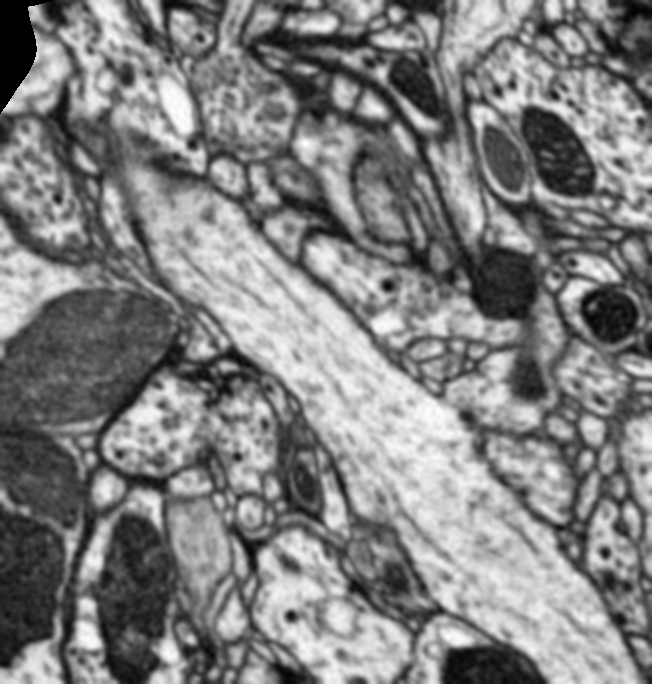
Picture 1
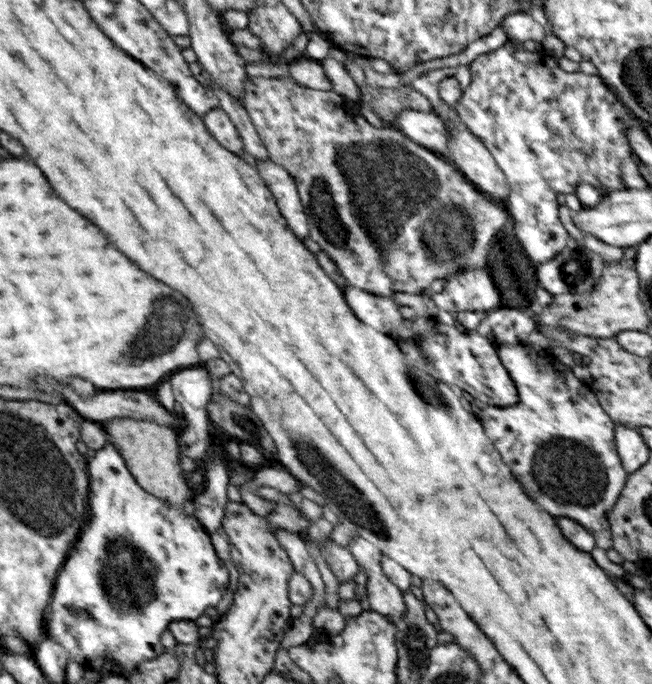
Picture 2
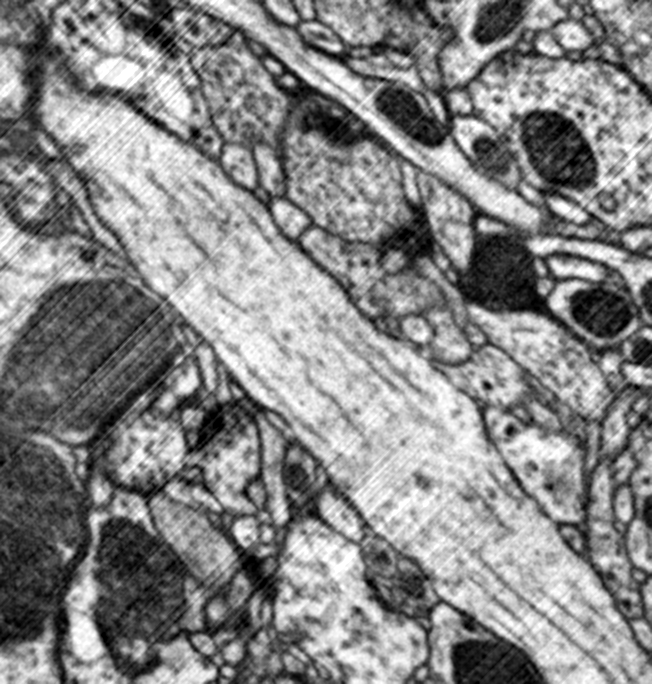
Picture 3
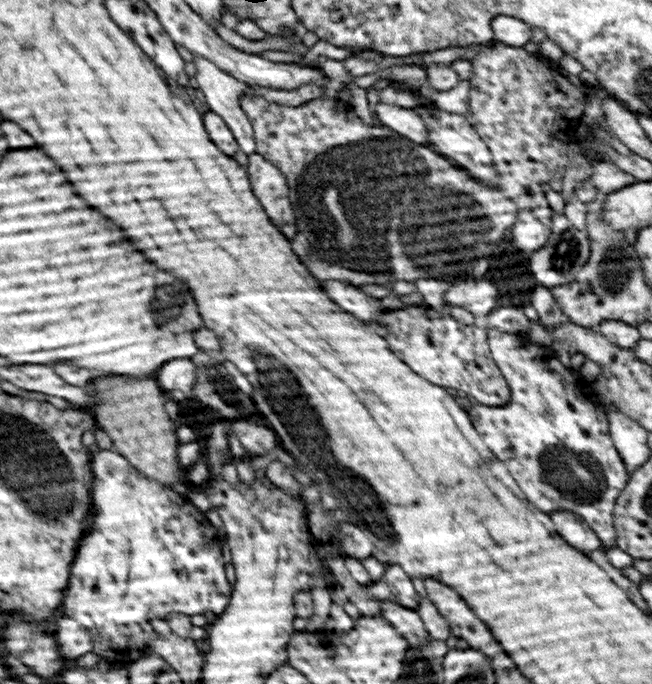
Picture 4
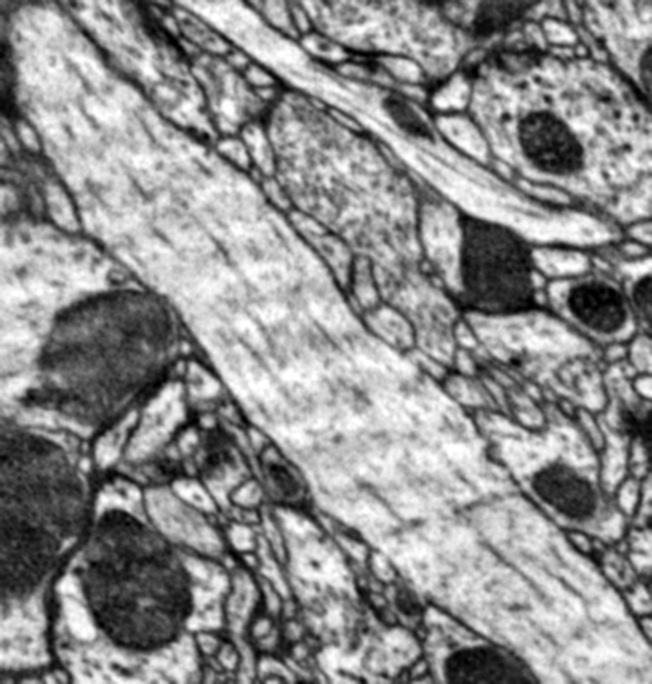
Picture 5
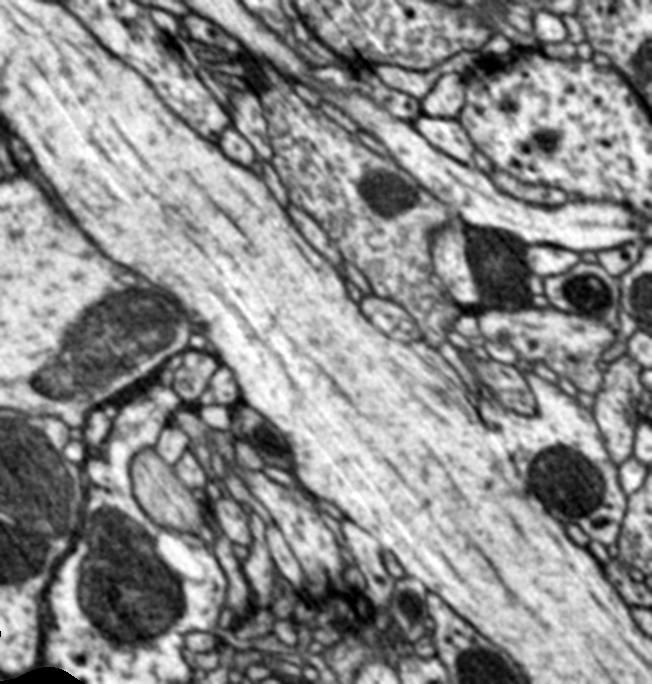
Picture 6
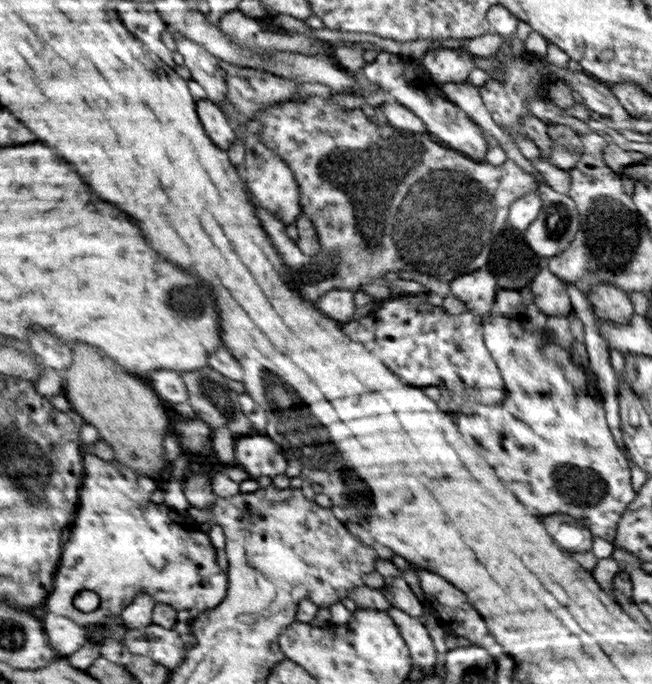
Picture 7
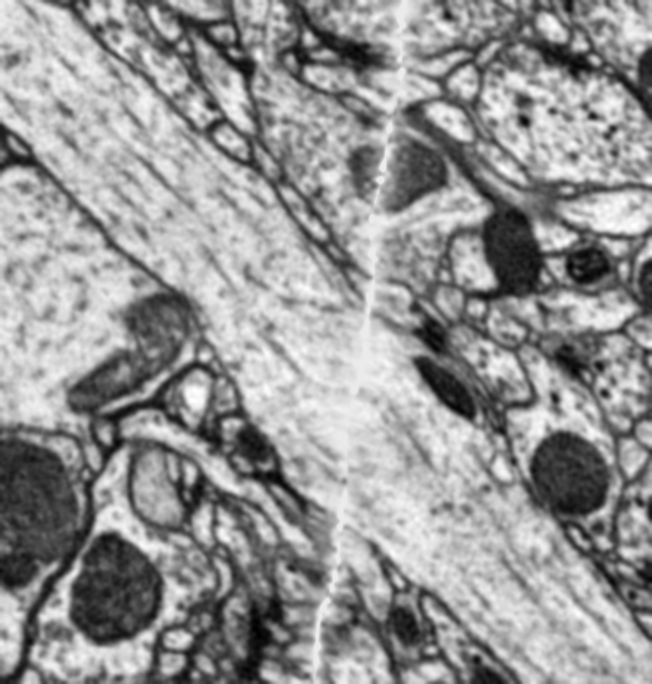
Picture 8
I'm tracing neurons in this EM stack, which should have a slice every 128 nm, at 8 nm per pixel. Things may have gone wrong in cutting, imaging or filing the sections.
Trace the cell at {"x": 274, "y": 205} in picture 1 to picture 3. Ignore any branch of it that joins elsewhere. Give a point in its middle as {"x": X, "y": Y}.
{"x": 272, "y": 174}

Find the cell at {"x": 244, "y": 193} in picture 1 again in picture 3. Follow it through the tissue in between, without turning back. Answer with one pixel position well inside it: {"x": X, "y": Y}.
{"x": 238, "y": 160}

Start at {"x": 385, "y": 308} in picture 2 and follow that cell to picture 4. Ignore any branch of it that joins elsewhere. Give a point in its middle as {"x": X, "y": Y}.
{"x": 362, "y": 305}

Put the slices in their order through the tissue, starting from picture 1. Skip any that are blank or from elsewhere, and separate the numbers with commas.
1, 3, 5, 6, 8, 2, 4, 7

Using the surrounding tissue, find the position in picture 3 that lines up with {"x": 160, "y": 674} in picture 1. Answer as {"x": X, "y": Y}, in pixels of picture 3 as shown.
{"x": 171, "y": 683}

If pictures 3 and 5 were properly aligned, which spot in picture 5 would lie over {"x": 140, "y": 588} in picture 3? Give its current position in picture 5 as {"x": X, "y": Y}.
{"x": 140, "y": 582}

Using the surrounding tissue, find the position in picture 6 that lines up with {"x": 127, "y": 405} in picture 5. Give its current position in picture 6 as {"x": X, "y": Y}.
{"x": 120, "y": 394}

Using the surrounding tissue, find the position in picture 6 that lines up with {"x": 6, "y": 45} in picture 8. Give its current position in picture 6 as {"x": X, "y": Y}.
{"x": 9, "y": 41}

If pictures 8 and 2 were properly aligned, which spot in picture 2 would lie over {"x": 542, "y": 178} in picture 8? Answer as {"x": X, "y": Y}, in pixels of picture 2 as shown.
{"x": 535, "y": 188}

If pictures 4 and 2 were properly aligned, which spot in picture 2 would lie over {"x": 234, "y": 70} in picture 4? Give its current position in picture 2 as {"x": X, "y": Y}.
{"x": 223, "y": 52}

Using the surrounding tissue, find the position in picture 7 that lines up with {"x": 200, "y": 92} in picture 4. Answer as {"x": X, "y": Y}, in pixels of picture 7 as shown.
{"x": 199, "y": 83}

